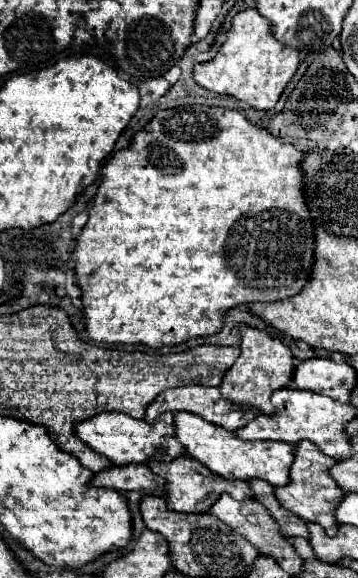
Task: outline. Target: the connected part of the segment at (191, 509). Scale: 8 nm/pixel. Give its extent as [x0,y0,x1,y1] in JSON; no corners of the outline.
[155,455,251,513]

